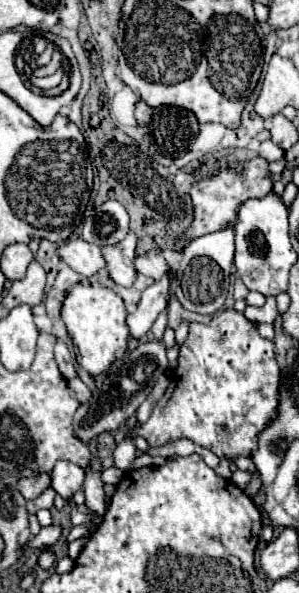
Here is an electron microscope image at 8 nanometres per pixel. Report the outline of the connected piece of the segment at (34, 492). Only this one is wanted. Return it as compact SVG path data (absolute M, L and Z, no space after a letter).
M37 473L37 475L27 477L27 479L21 479L21 481L17 483L19 493L21 493L27 501L39 497L47 487L51 487L51 475L49 475L49 473Z

